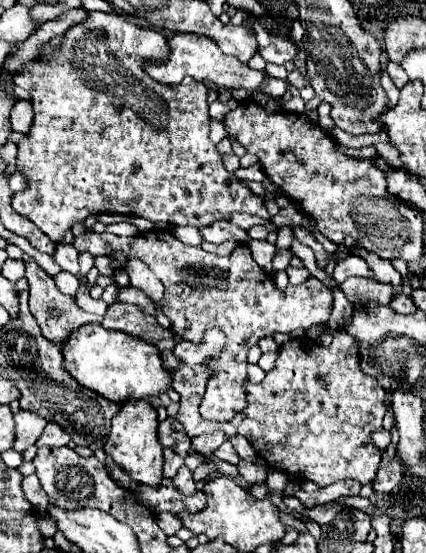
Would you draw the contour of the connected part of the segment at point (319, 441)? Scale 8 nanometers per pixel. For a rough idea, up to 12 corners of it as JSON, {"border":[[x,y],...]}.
{"border":[[284,343],[232,423],[198,413],[208,365],[162,353],[190,437],[242,435],[320,487],[370,483],[386,393],[358,343]]}

